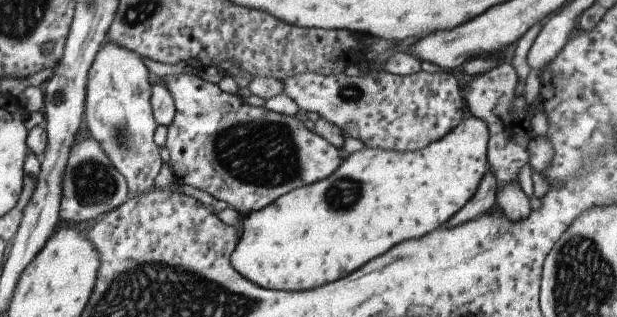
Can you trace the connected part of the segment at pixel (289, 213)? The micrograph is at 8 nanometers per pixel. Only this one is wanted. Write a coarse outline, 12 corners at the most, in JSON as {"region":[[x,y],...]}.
{"region":[[466,116],[241,216],[230,264],[300,292],[443,225],[487,170]]}

